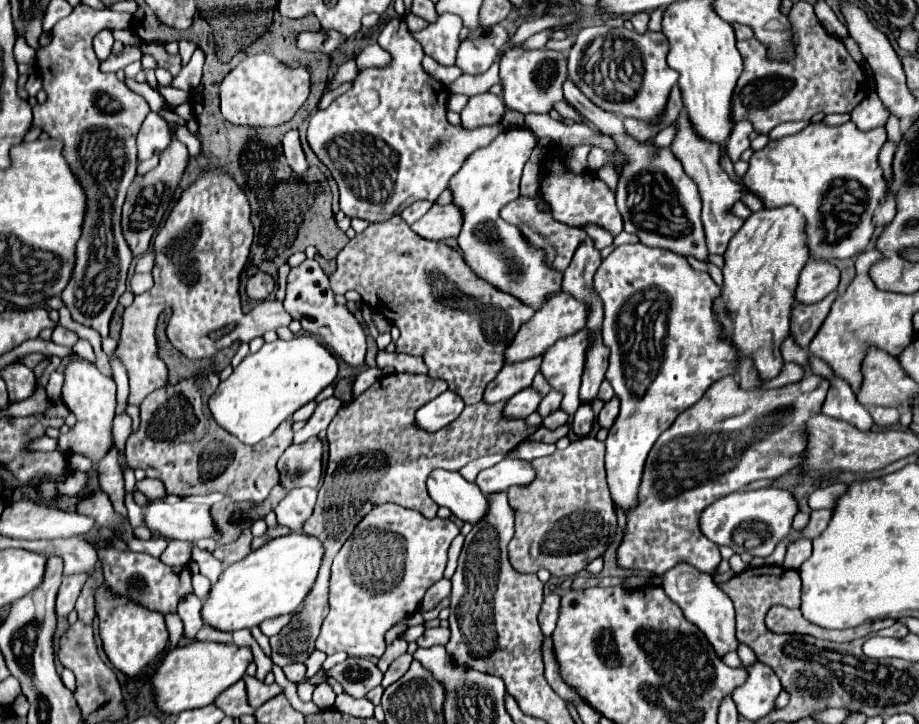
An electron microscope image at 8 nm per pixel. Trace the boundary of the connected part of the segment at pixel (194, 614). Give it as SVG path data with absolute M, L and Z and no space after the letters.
M191 592L191 594L185 594L181 600L179 600L179 606L177 606L177 614L179 618L183 620L183 626L185 626L185 636L189 638L195 638L195 634L199 632L199 628L203 626L201 624L201 600Z

